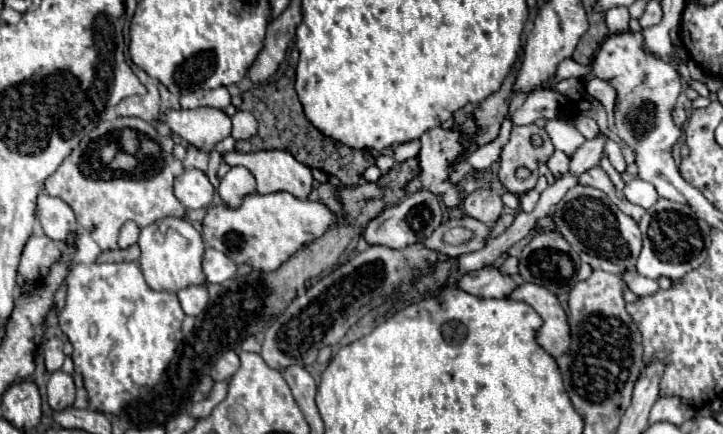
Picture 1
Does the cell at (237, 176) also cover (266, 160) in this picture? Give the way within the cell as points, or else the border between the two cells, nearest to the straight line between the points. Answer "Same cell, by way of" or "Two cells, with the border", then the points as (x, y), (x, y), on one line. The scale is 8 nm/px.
Two cells, with the border (232, 166), (246, 167), (246, 169), (248, 169), (248, 171), (252, 173), (254, 179), (256, 180), (256, 192)

